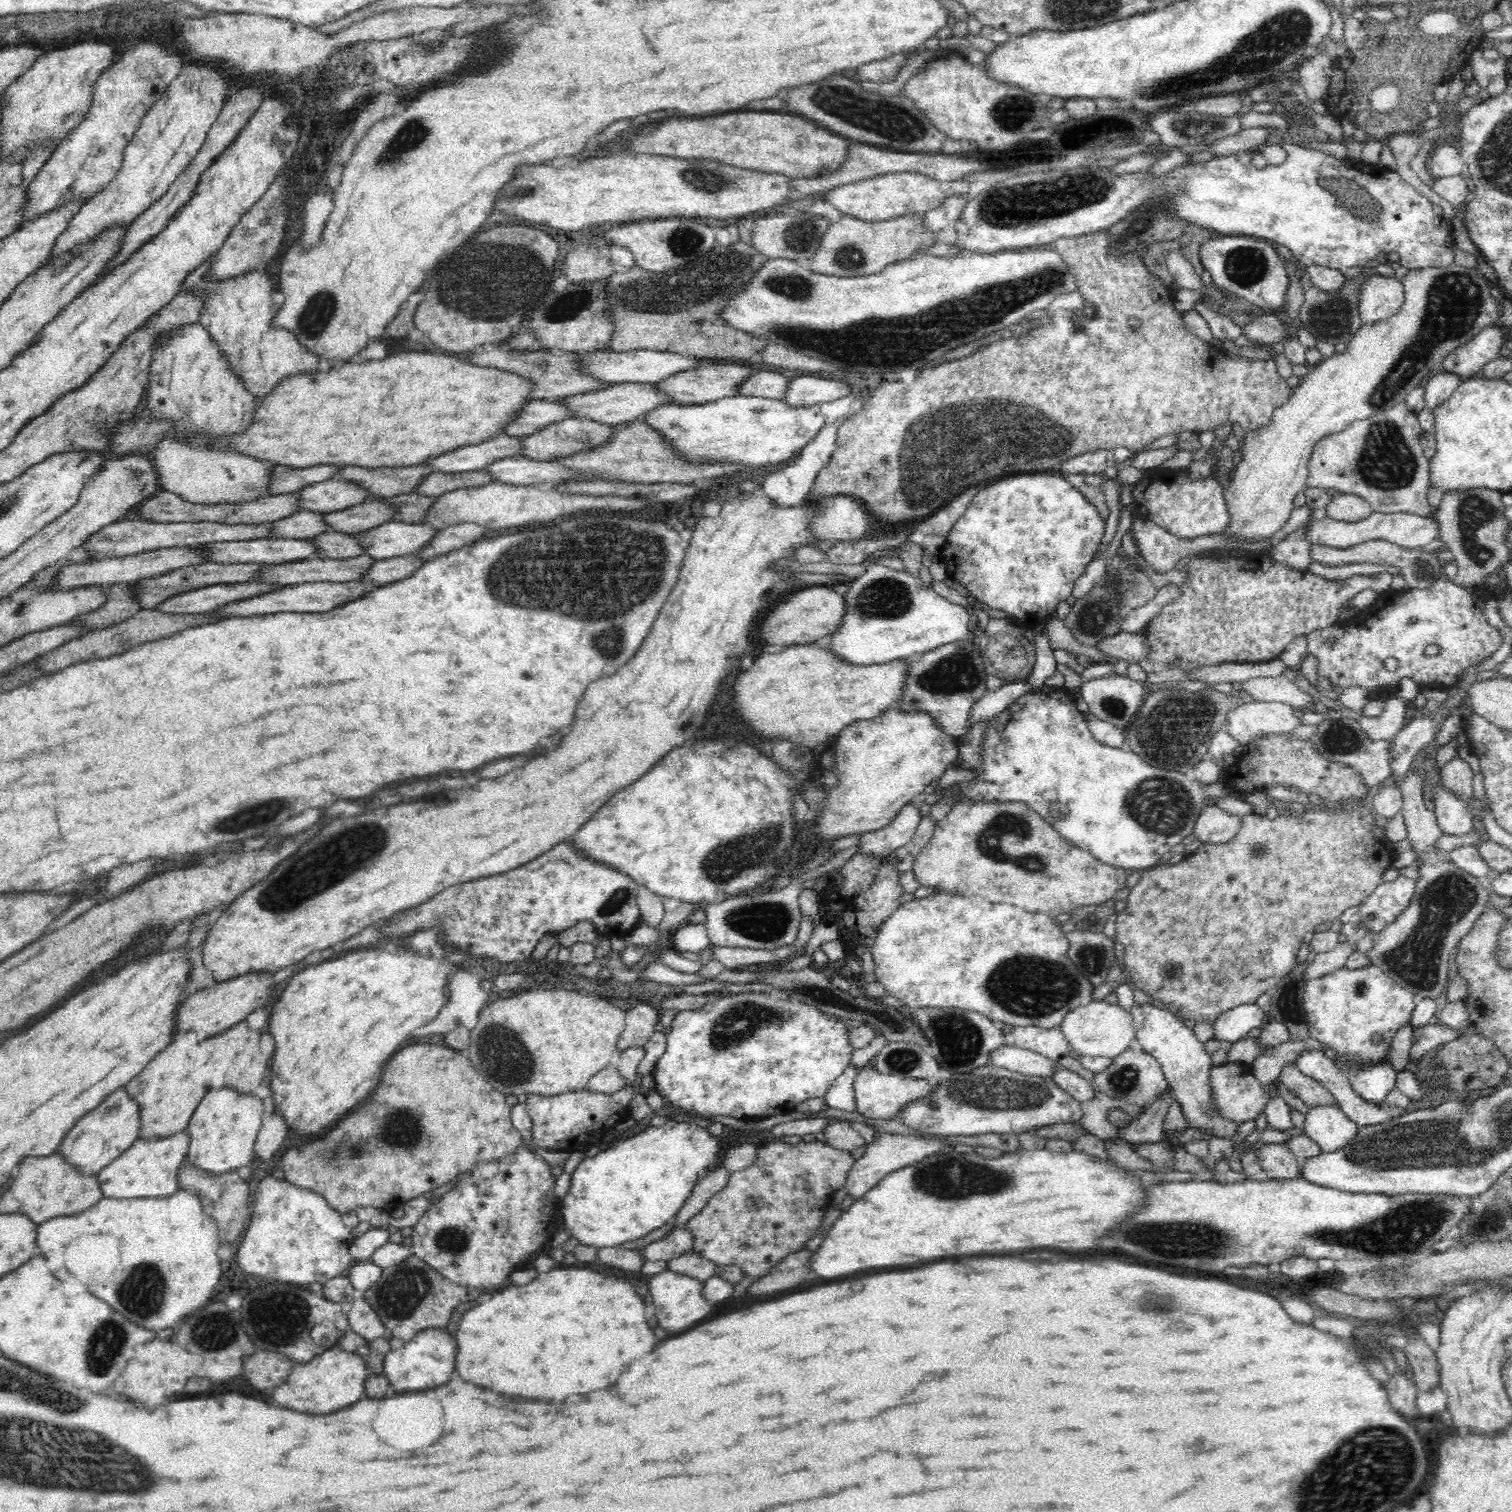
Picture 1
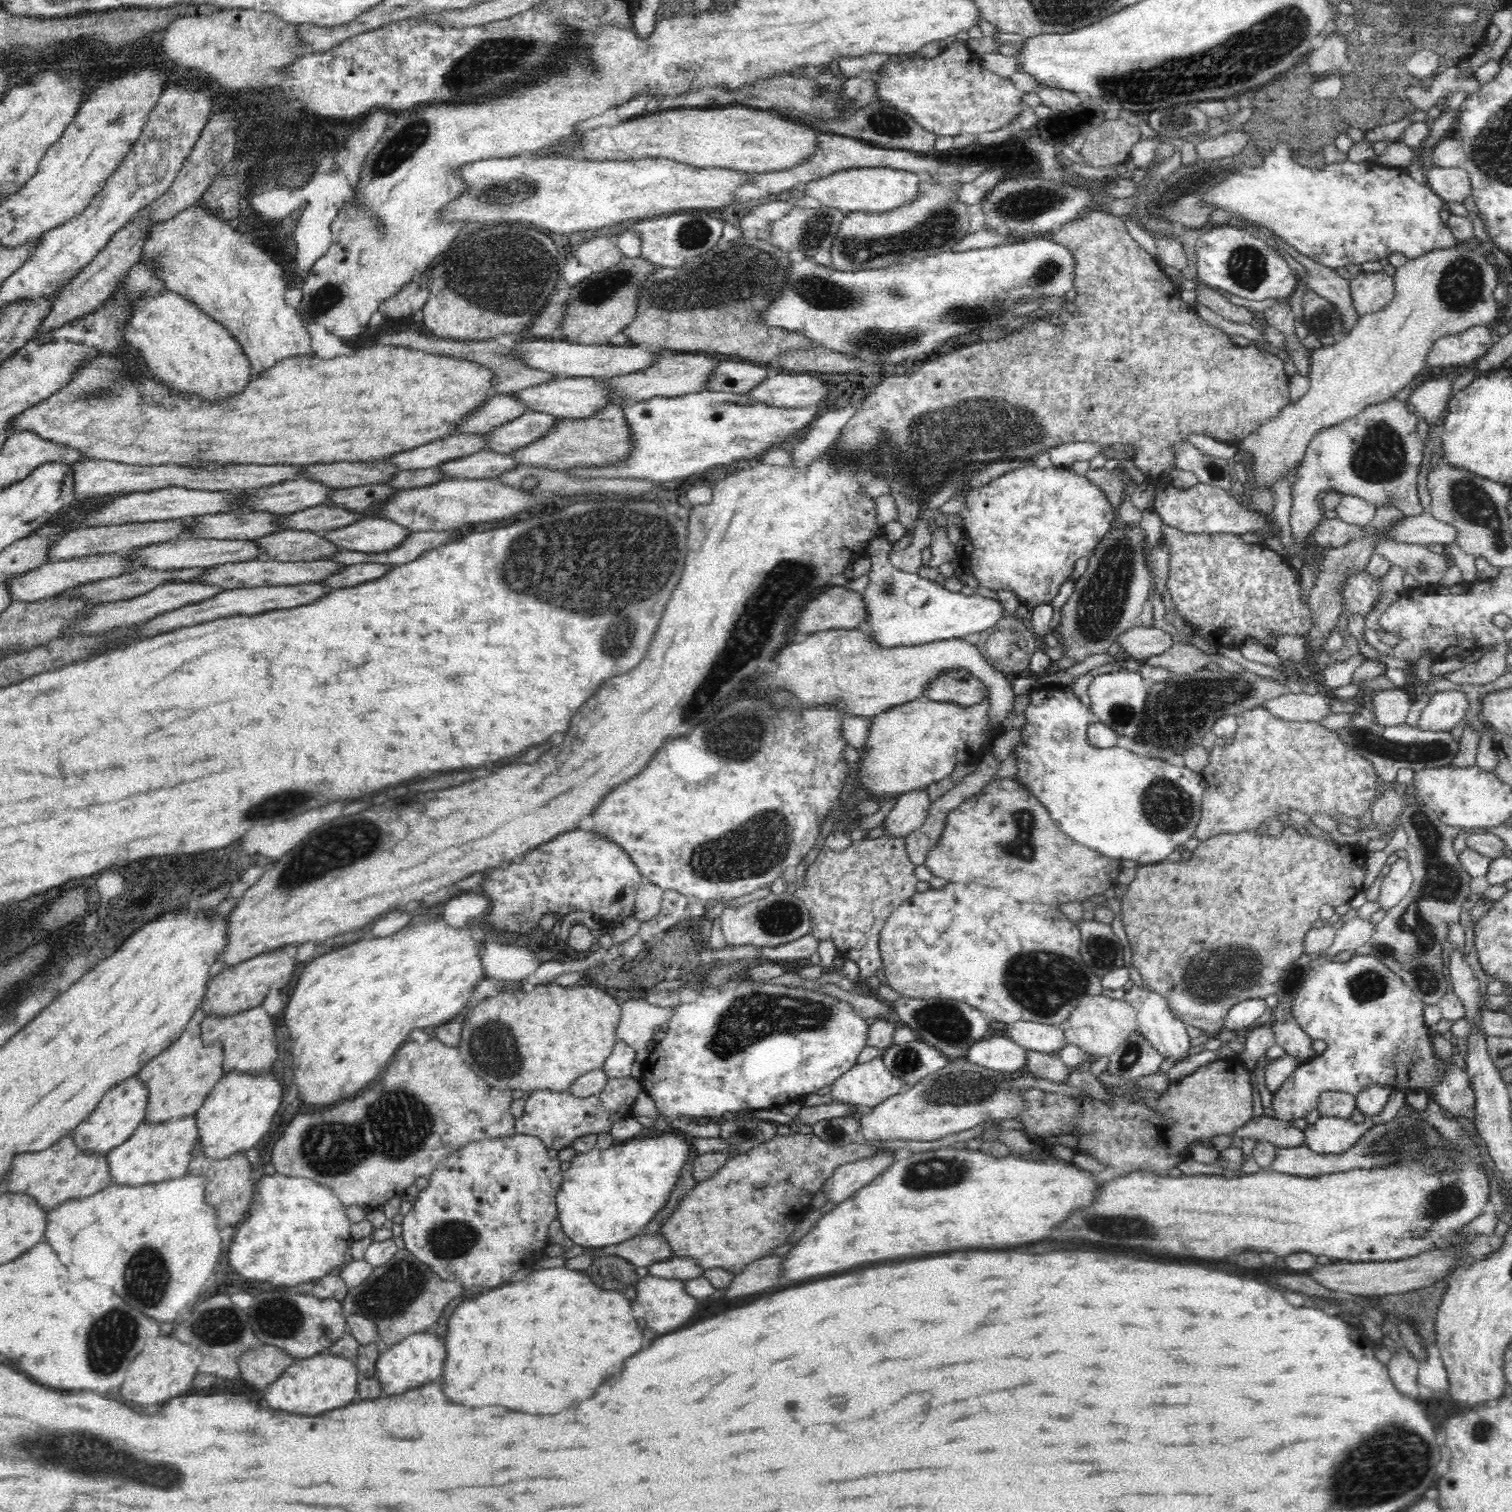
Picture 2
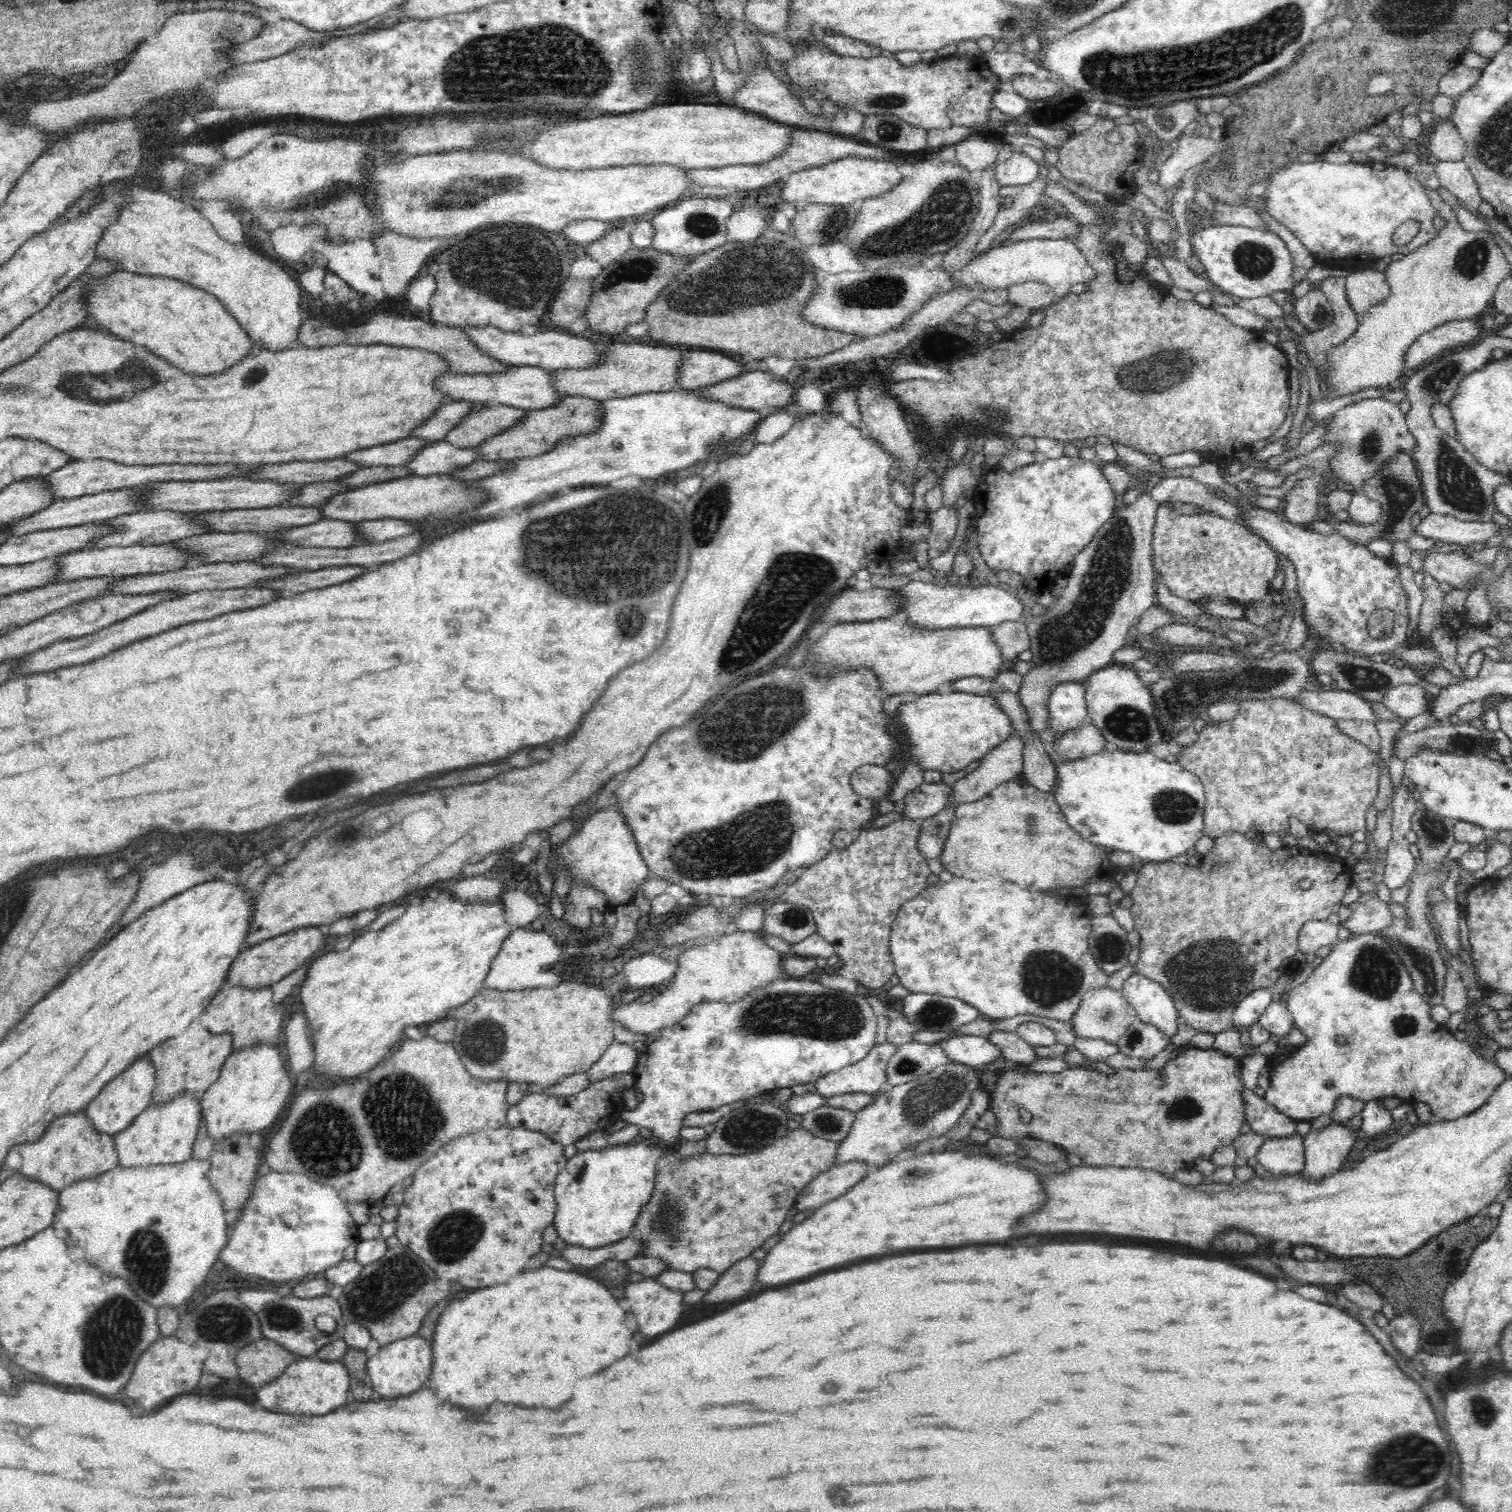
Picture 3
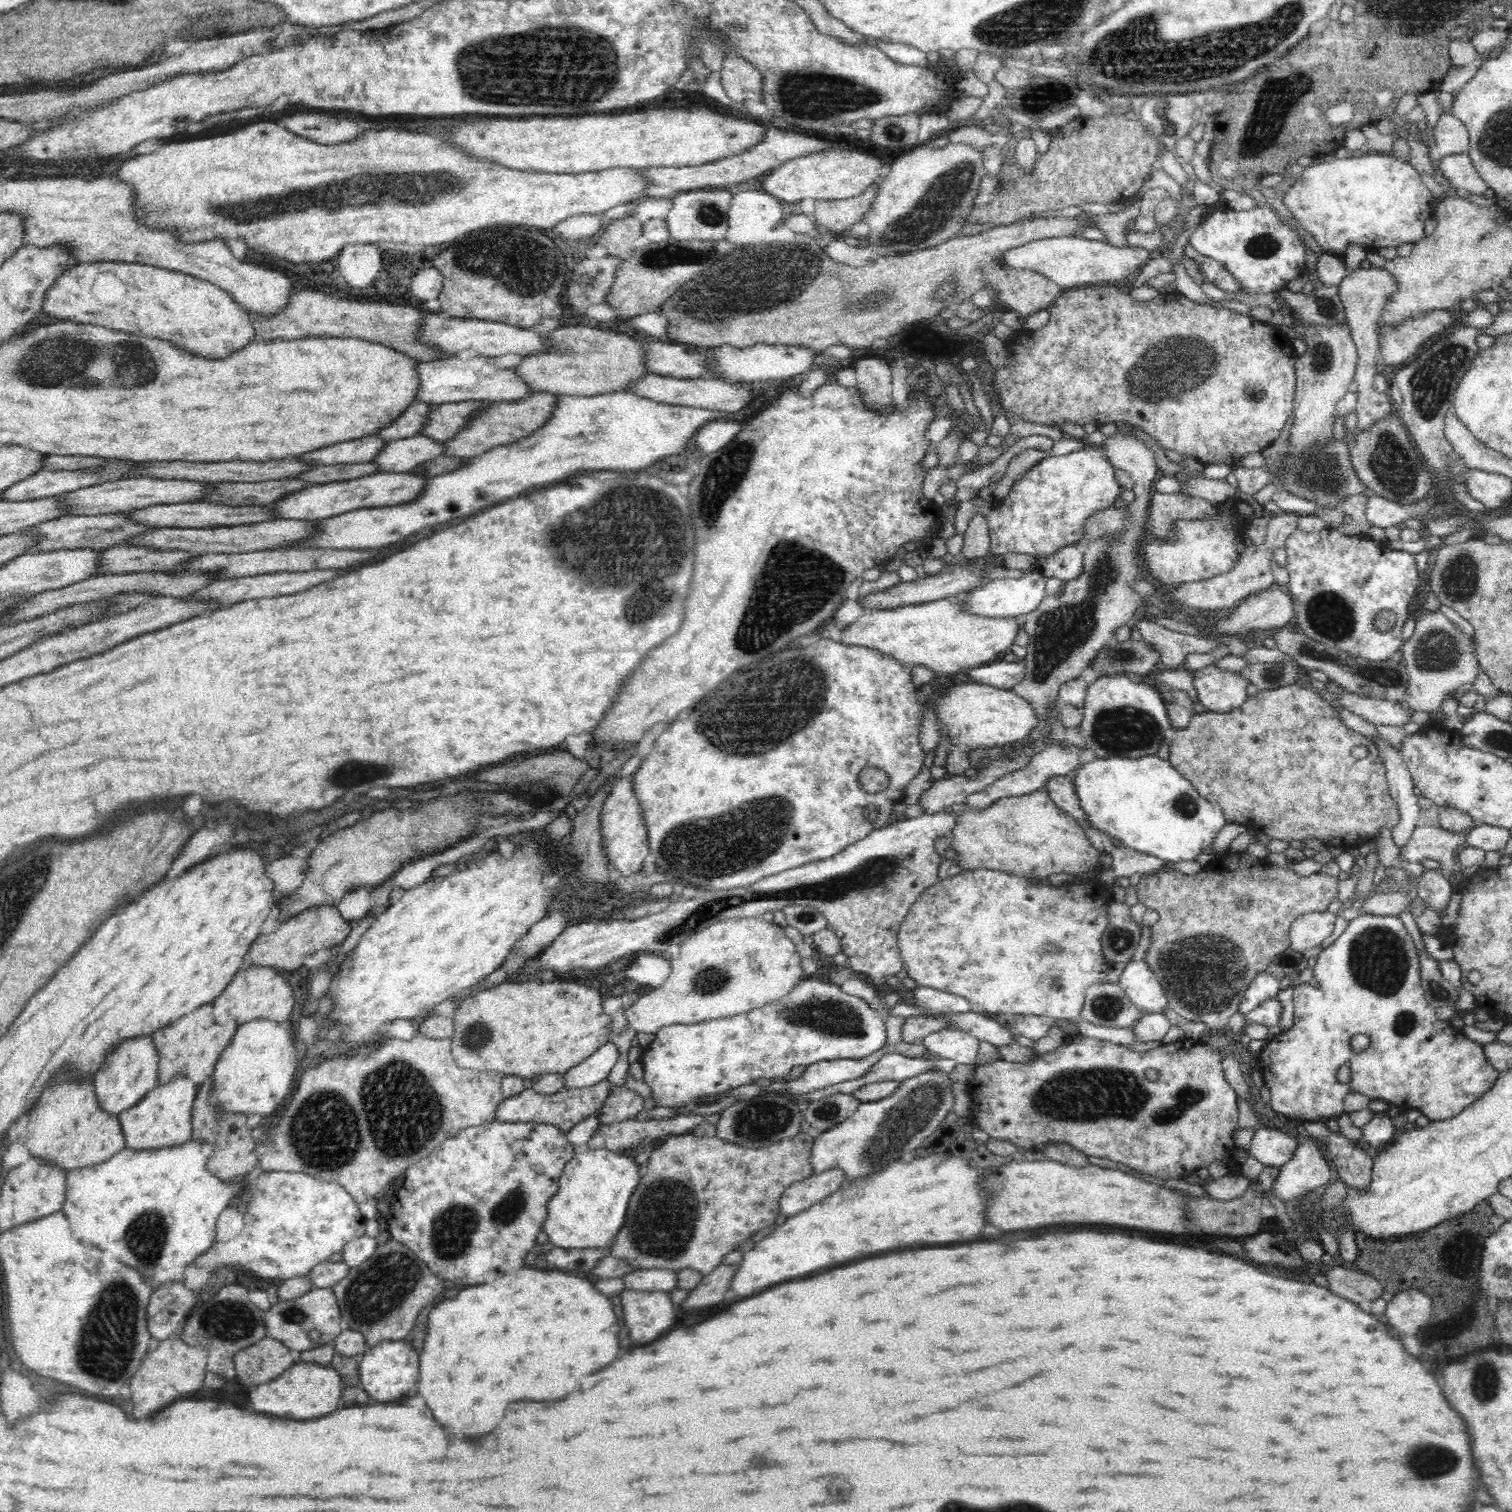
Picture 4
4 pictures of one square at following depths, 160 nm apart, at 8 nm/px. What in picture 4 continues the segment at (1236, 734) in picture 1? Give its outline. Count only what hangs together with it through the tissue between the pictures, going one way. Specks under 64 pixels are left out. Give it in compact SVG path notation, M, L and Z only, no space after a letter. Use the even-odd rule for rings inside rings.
M1345 689L1338 697L1340 709L1358 714L1376 726L1403 726L1411 722L1410 710L1399 702L1364 698Z

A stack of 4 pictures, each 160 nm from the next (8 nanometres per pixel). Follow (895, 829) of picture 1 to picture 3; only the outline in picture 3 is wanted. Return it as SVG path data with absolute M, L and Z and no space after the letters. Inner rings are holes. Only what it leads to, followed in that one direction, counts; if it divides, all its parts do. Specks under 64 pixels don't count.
M942 782L923 783L904 796L904 818L910 820L925 819L942 812L952 800L952 787Z

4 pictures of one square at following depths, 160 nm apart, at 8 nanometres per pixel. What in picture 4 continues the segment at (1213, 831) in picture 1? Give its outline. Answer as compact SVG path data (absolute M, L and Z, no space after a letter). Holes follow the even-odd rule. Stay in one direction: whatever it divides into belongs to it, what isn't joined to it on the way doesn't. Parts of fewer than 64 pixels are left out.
M1292 683L1259 691L1231 712L1196 713L1188 728L1173 732L1167 743L1170 765L1190 780L1208 802L1220 807L1226 824L1242 824L1262 837L1293 844L1315 838L1327 848L1353 849L1375 838L1383 826L1391 830L1400 820L1385 778L1385 765L1375 744L1349 730L1334 705L1304 686ZM1357 746L1368 748L1365 758L1352 756Z

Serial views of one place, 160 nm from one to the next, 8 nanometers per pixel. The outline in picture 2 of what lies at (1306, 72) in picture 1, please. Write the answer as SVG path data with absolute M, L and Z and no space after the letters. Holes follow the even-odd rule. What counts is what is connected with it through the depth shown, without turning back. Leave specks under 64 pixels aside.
M1332 28L1328 31L1328 38L1322 42L1322 47L1312 50L1307 55L1310 62L1308 67L1316 75L1316 78L1327 76L1336 69L1338 60L1344 60L1344 36L1337 36Z

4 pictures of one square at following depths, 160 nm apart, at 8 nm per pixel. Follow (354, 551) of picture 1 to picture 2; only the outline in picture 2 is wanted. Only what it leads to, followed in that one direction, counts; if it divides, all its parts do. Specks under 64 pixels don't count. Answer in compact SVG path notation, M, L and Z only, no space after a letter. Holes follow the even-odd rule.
M288 529L254 539L253 542L261 546L261 555L257 558L265 560L311 561L342 551L316 531Z

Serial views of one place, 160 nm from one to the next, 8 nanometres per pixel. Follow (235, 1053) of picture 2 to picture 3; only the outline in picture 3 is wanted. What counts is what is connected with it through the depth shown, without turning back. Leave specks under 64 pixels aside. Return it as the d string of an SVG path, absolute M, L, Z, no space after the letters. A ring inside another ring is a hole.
M234 986L221 989L211 1000L205 1011L198 1016L198 1020L204 1025L205 1030L219 1035L228 1032L232 1035L232 1050L240 1051L244 1047L256 1046L258 1043L268 1043L268 1046L276 1046L282 1037L282 1020L289 1008L287 1001L274 1002L272 988L256 987L248 990L248 987Z

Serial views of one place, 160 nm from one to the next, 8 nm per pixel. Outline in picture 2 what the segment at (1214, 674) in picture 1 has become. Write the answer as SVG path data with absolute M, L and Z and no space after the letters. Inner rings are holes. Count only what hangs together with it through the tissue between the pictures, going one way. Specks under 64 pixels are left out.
M1176 641L1162 654L1147 658L1144 663L1172 671L1174 675L1191 675L1214 662L1214 657L1186 643Z

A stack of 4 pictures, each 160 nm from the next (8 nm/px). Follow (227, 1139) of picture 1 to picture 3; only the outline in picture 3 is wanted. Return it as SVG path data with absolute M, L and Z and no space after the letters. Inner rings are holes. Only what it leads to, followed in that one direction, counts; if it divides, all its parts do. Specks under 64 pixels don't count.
M258 1043L232 1051L224 1061L220 1076L208 1087L200 1099L202 1120L206 1122L210 1139L224 1139L228 1135L260 1132L276 1122L292 1092L292 1077L286 1071L280 1048Z

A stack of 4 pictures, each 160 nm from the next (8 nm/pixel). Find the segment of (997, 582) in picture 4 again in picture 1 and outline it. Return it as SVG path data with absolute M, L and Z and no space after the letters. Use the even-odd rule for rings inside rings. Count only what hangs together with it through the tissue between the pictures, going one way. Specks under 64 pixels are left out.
M880 561L870 565L862 576L850 580L844 604L844 618L821 645L828 647L840 662L856 666L917 657L943 644L964 640L973 626L968 607L938 595L932 587L920 581L918 575L893 570Z

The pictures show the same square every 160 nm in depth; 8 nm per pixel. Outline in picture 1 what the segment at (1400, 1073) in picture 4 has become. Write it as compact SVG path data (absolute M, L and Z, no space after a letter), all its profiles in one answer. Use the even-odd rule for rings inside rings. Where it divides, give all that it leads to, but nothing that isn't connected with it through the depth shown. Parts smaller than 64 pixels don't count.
M1376 965L1349 969L1337 968L1318 980L1308 980L1303 993L1303 1010L1308 1020L1309 1036L1327 1044L1347 1061L1336 1061L1344 1073L1356 1064L1376 1064L1388 1059L1396 1032L1410 1025L1416 996L1395 984ZM1381 1034L1382 1042L1374 1045L1372 1036Z

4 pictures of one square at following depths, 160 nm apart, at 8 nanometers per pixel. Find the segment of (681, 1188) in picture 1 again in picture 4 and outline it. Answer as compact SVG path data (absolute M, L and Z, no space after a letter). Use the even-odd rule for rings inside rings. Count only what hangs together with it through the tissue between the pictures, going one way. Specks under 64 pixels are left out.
M576 1148L574 1156L561 1172L559 1192L552 1196L548 1216L541 1230L548 1235L554 1247L590 1249L609 1246L628 1212L627 1202L640 1184L638 1164L622 1154L606 1148Z

